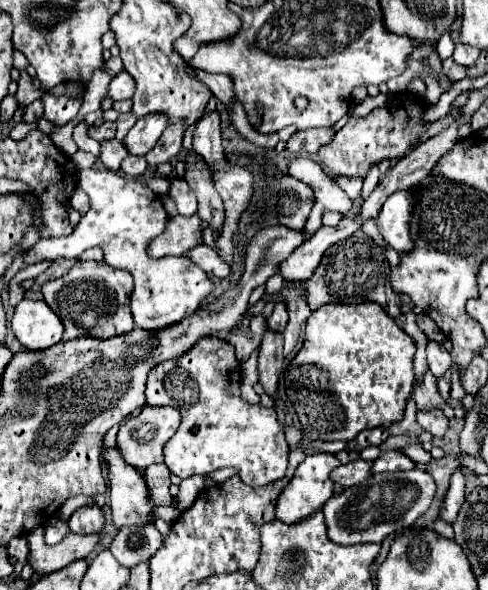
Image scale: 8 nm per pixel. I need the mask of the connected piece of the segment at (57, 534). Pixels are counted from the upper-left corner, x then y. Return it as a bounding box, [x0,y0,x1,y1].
[44,520,68,546]

